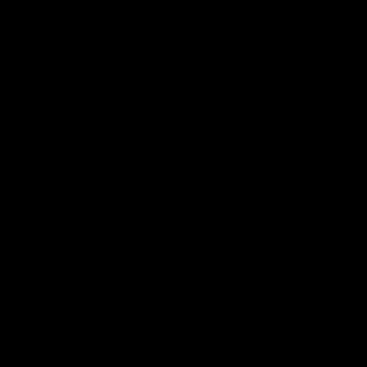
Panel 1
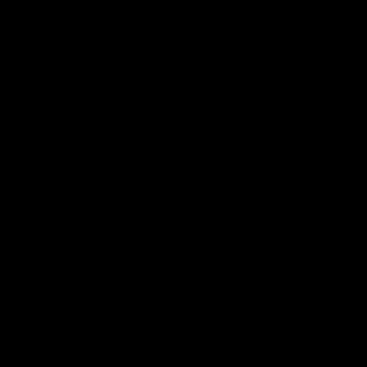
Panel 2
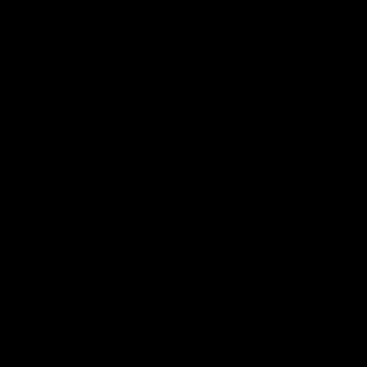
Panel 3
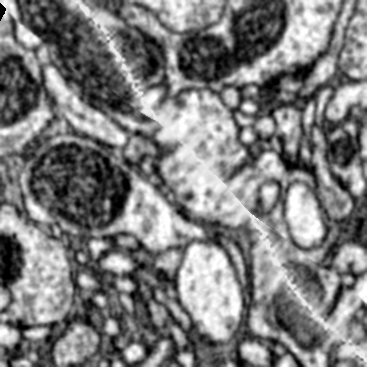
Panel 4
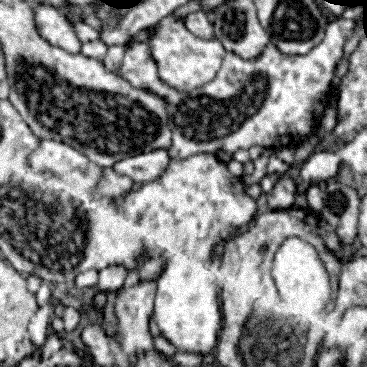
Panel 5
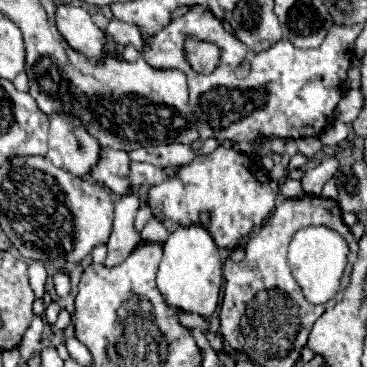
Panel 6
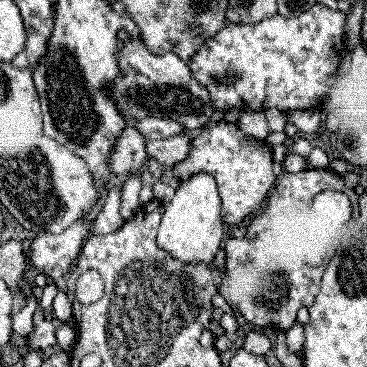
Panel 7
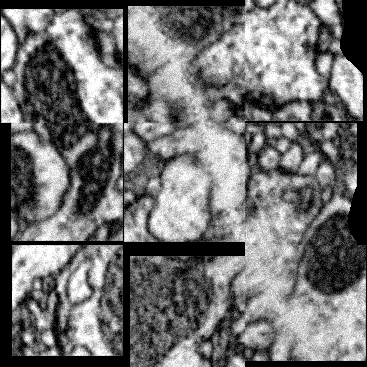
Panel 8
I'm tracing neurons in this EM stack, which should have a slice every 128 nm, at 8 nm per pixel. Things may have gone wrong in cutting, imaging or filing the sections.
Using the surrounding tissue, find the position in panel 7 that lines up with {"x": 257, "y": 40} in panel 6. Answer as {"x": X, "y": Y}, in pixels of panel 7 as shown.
{"x": 252, "y": 9}

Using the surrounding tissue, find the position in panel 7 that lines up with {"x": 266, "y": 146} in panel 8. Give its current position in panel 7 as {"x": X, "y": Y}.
{"x": 296, "y": 154}

